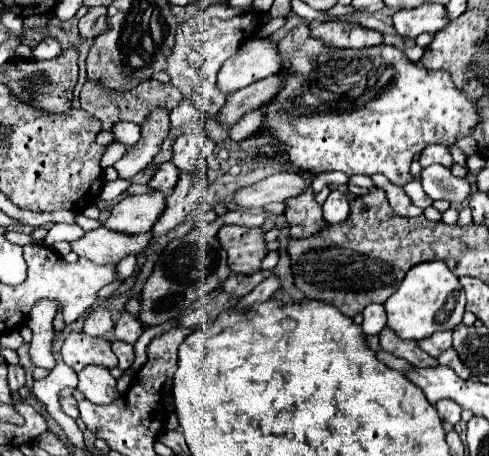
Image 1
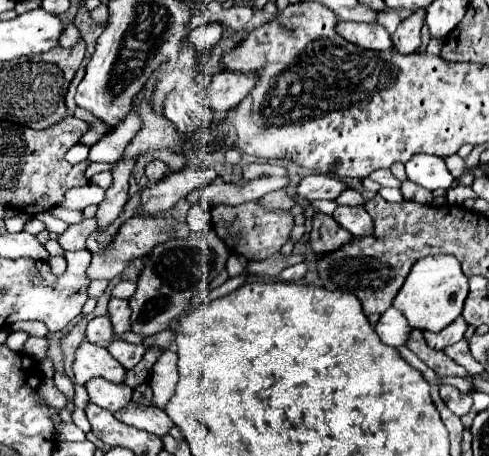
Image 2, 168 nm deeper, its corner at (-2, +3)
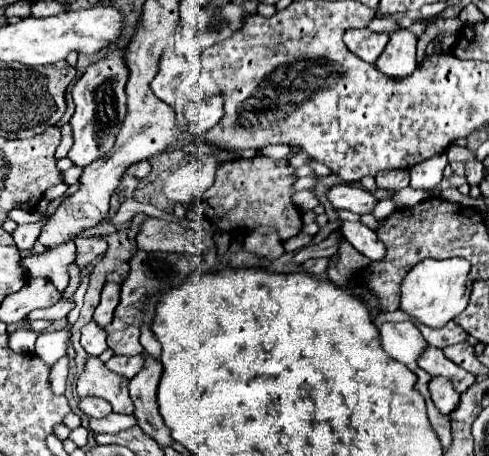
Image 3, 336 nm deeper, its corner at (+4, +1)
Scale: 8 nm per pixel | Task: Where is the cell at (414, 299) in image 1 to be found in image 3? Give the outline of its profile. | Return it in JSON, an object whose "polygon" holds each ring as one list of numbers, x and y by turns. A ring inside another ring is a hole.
{"polygon":[[424,259,418,267,412,267,410,275,402,281,400,309,428,327,442,327,456,315,460,315,470,299,472,279,468,277,470,263,466,259]]}

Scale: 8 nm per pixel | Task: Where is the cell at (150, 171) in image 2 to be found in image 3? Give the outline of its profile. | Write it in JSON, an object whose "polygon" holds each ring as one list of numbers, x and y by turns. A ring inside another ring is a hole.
{"polygon":[[138,161,138,163,134,163,134,165,130,165,128,169,126,169,126,173,128,175,132,175,132,177,136,177,136,179,142,179,142,177,146,177,148,173,150,173,150,163,148,161]]}

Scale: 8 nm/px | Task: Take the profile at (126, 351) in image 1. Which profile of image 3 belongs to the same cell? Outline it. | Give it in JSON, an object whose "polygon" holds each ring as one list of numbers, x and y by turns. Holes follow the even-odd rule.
{"polygon":[[116,355,106,363,106,367,126,379,132,379,142,369,142,355,130,357,130,359,118,359]]}

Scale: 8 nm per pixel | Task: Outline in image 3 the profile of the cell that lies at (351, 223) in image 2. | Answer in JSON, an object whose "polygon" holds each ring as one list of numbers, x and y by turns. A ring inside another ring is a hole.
{"polygon":[[342,221,342,233,346,237,346,241,360,251,364,257,368,257,370,261,382,261,386,257,386,247,384,243,378,239,378,235,368,229,364,223,350,223,350,221]]}

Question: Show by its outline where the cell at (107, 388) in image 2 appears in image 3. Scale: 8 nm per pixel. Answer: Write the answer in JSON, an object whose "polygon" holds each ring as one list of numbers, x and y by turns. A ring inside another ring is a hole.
{"polygon":[[80,399,78,407,88,417,106,417,112,413,112,407,104,399]]}

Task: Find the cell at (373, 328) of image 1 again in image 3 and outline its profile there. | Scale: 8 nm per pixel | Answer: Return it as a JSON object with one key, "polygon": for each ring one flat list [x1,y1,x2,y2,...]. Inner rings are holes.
{"polygon":[[384,323,380,327,380,343,388,355,396,361,408,365,410,369,418,367,420,355,428,349,422,333,410,323]]}

